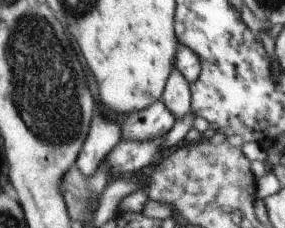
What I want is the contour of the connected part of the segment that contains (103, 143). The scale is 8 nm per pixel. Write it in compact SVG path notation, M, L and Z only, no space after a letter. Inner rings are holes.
M98 114L96 122L92 122L88 142L84 144L84 150L79 154L77 160L80 170L84 174L92 176L104 162L107 154L110 154L122 140L122 127L112 120L104 118L102 114Z

